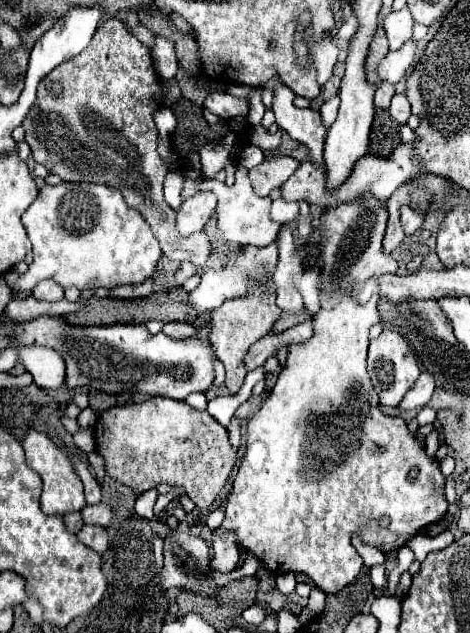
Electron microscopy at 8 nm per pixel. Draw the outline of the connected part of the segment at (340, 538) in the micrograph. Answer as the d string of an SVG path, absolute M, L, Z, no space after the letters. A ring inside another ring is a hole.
M365 193L365 197L349 201L349 203L339 203L335 207L327 207L321 215L321 255L319 255L319 269L321 273L321 281L319 281L319 289L321 289L321 309L311 317L313 319L313 335L303 341L303 343L291 343L289 351L287 351L287 361L281 367L279 375L277 375L277 383L271 389L271 393L267 395L265 403L261 405L261 409L249 419L247 425L247 451L243 455L241 467L233 479L233 489L229 493L227 505L225 505L225 519L223 523L215 529L219 535L225 533L235 533L237 537L237 545L245 551L251 551L269 571L277 571L277 573L303 573L307 575L321 591L325 593L337 593L341 591L345 585L353 583L355 577L359 575L363 561L361 555L357 553L357 549L351 545L351 537L353 533L361 535L361 539L367 545L373 545L377 549L381 549L383 553L389 551L397 551L401 549L417 531L421 531L427 525L433 525L437 521L441 521L449 509L449 503L445 499L445 477L439 469L439 461L435 457L429 457L425 453L425 447L421 445L421 441L417 441L417 437L407 429L407 421L401 417L389 417L385 413L381 413L379 409L379 397L375 393L375 387L369 379L367 373L367 345L369 345L369 327L375 325L379 321L379 313L377 313L377 301L369 301L365 305L361 305L355 295L353 295L353 285L363 285L367 279L377 279L385 273L397 273L397 261L393 259L393 255L387 255L383 251L383 237L385 237L385 229L387 229L387 219L389 219L389 211L387 207L375 197ZM417 467L417 479L409 479L409 471ZM381 517L389 517L389 525L381 527L379 519Z

